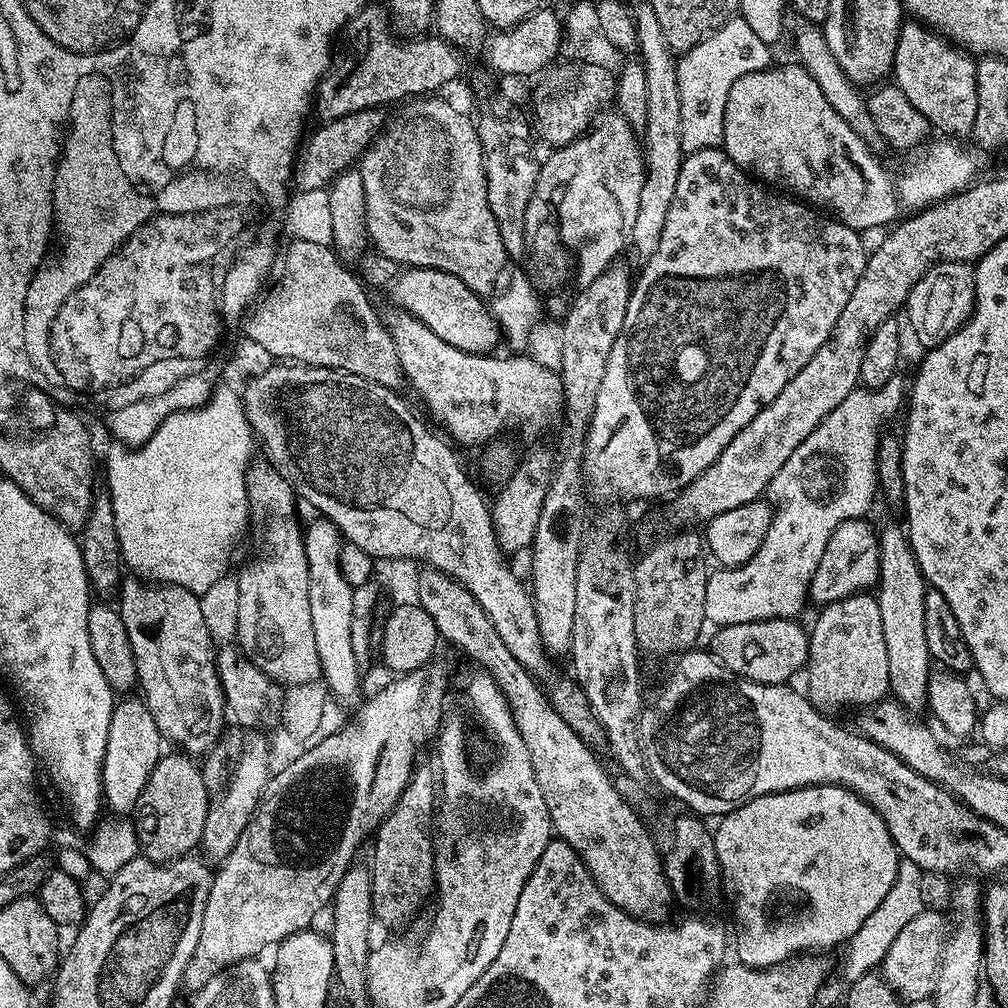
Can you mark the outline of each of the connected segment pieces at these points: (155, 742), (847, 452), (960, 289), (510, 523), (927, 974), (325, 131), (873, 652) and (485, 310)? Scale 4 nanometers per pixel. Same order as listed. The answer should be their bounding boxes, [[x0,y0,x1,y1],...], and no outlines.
[[102,694,162,814],[705,374,906,625],[906,262,976,349],[491,448,554,554],[882,910,949,1001],[290,108,386,193],[806,594,889,714],[392,267,502,354]]

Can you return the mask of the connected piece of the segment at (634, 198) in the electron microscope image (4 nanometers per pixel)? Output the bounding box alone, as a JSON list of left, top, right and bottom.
[542,114,645,286]

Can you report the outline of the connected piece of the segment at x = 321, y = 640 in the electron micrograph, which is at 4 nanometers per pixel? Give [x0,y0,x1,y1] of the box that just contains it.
[304,518,361,700]

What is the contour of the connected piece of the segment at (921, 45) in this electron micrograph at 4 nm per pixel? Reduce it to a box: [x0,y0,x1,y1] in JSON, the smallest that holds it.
[891,22,978,138]

